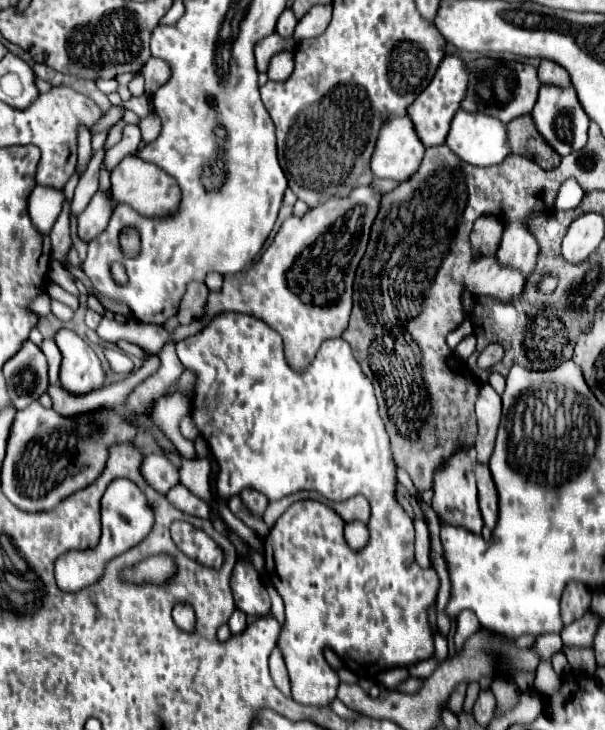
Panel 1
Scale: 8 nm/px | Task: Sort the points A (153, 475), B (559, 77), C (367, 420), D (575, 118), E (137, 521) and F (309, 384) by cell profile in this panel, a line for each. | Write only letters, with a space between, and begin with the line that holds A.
A
B
C F
D
E

